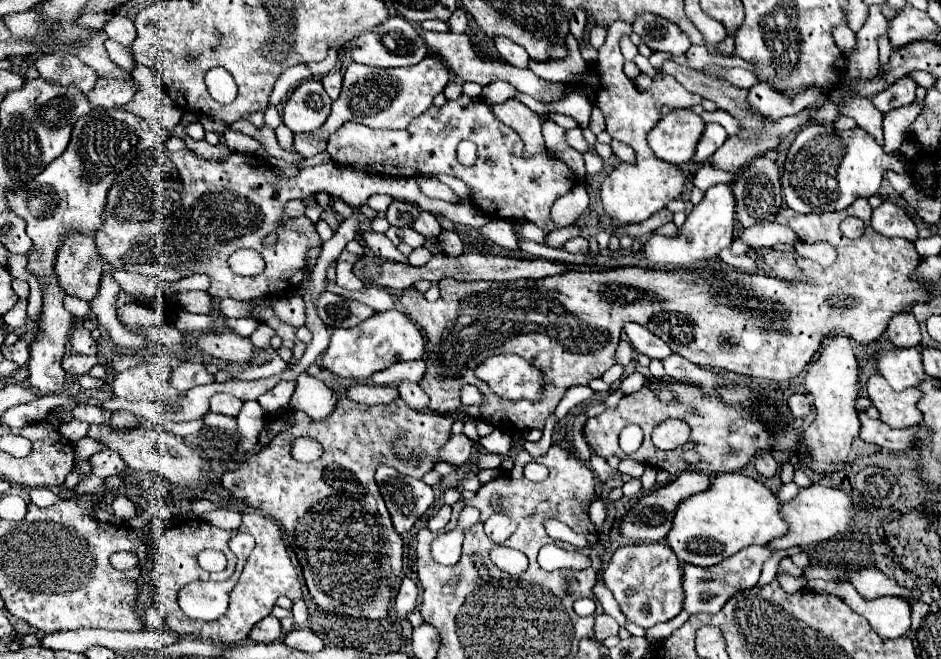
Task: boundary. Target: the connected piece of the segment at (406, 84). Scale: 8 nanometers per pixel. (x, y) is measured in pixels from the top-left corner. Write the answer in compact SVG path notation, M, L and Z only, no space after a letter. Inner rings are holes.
M425 56L419 64L409 68L371 68L361 64L349 64L343 78L341 96L333 102L333 110L323 124L323 128L307 134L295 134L295 150L305 158L325 152L329 136L339 130L345 122L361 122L373 128L393 128L401 130L419 118L433 102L433 98L443 92L449 82L449 70L437 56Z

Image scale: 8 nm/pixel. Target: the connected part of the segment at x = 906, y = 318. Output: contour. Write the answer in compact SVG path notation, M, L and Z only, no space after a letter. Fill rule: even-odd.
M899 312L891 318L887 326L887 338L899 346L899 348L909 348L917 346L921 342L921 332L919 332L919 322L911 312Z

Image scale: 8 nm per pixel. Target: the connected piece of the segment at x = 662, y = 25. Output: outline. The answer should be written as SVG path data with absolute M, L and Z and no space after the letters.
M643 14L633 24L633 32L655 52L665 52L671 56L685 54L691 46L689 38L669 20L655 14Z

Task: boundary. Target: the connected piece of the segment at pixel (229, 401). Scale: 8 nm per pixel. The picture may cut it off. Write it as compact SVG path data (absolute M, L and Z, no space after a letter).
M215 394L211 398L211 410L225 414L225 416L237 416L241 406L243 406L243 402L231 394Z

